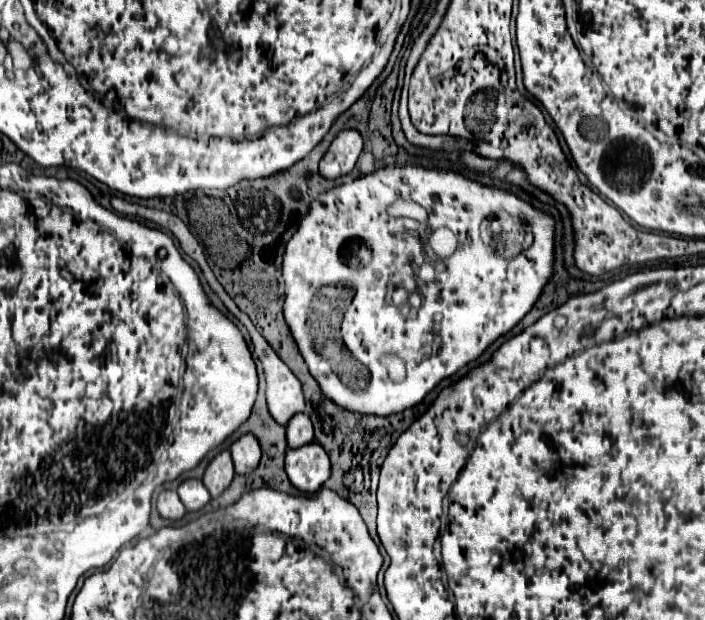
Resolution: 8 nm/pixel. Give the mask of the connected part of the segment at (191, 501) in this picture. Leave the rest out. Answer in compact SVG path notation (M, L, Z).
M185 480L177 492L179 492L179 498L189 512L201 510L211 500L211 496L201 480Z

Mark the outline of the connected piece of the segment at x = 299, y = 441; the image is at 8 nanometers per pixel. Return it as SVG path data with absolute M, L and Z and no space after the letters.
M295 414L287 424L287 442L291 448L301 448L303 444L315 442L313 424L307 414Z

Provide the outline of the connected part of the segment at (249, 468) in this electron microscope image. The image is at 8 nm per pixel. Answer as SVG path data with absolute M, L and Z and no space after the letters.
M245 434L237 442L233 442L231 458L235 464L235 472L241 476L249 476L261 460L261 448L257 438L253 434Z

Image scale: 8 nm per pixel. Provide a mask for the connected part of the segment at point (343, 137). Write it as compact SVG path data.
M341 130L337 138L331 142L327 154L319 164L319 174L329 180L337 180L347 176L363 150L363 138L357 130Z

